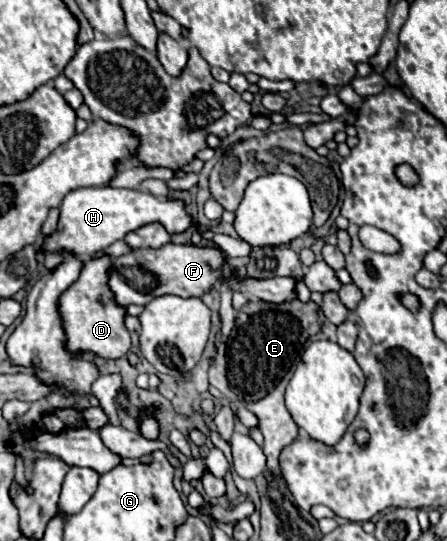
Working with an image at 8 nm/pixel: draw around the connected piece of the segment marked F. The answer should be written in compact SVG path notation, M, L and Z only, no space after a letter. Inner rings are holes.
M166 244L162 248L148 248L148 250L132 250L112 262L108 274L108 288L112 298L118 306L138 304L144 306L152 298L162 294L174 294L182 298L202 296L222 278L222 262L224 252L216 248L196 248L196 246L180 246L180 244Z

